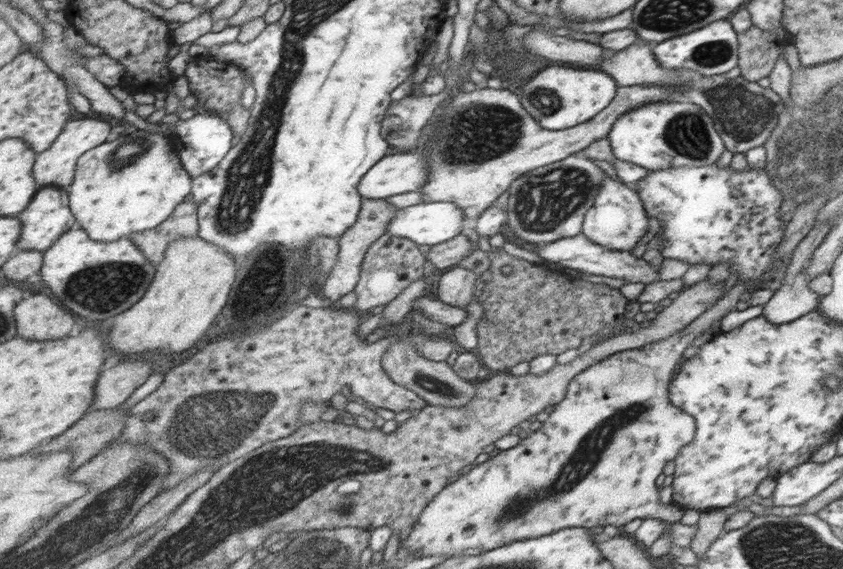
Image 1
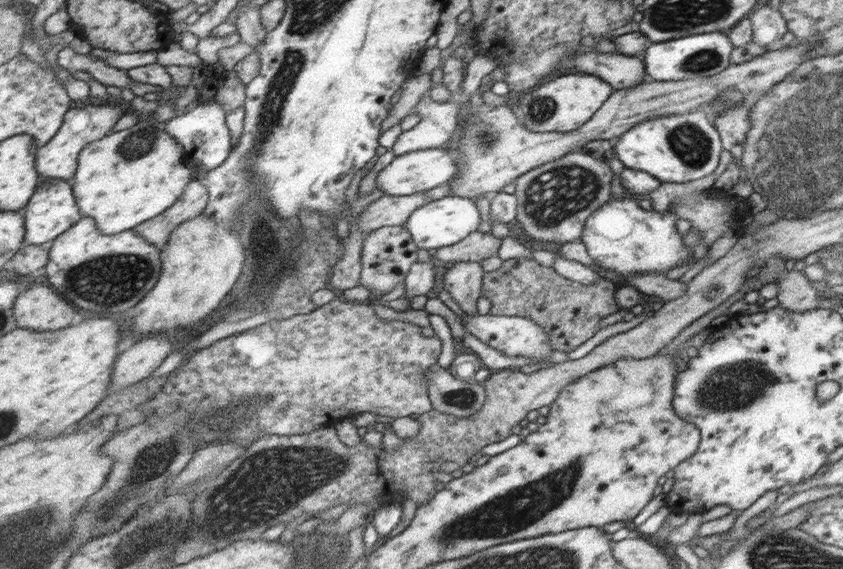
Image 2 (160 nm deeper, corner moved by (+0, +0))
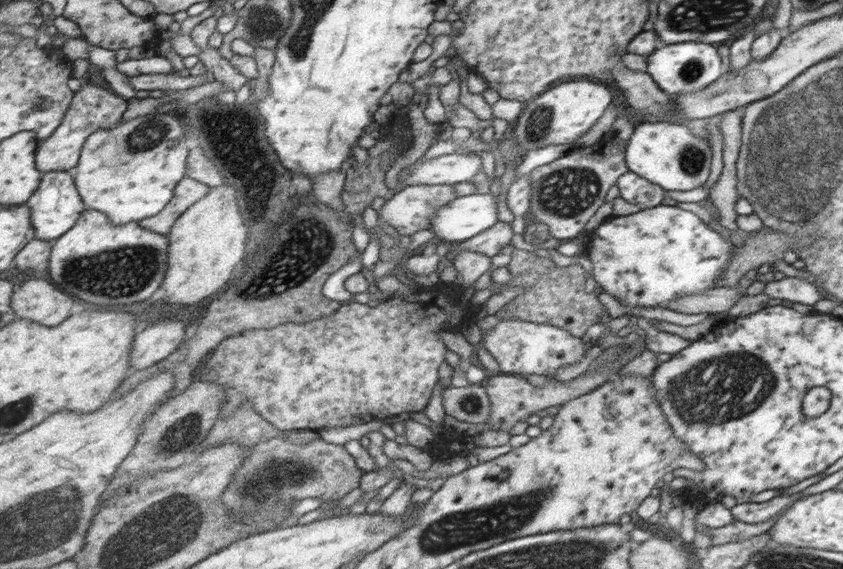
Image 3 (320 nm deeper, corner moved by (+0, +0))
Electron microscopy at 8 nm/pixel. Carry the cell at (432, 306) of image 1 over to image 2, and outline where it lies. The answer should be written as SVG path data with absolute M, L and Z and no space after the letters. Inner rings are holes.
M465 314L460 319L464 320L468 332L477 339L494 349L498 349L511 358L523 356L541 362L542 360L547 360L551 356L551 352L553 352L553 348L551 348L551 336L545 332L543 326L539 326L537 322L533 322L533 320L527 317L495 316L491 314L477 314L471 317Z

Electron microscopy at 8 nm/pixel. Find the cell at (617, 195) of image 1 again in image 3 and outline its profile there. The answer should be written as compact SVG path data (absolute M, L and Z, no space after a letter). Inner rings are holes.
M657 205L624 216L609 216L591 232L587 256L593 261L593 282L600 291L612 295L624 309L628 306L664 308L678 296L705 292L716 286L730 262L731 244L707 228L699 217L685 209Z

